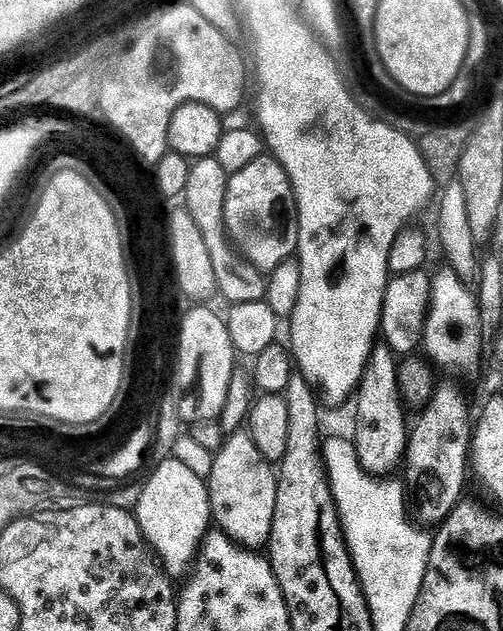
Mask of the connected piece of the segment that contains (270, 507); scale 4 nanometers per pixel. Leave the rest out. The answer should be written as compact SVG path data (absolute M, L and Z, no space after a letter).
M248 430L230 434L213 456L213 468L207 478L209 510L216 530L224 533L244 549L265 549L269 546L275 521L278 472L259 453Z

